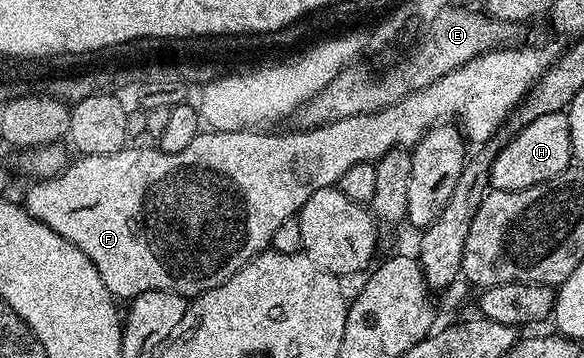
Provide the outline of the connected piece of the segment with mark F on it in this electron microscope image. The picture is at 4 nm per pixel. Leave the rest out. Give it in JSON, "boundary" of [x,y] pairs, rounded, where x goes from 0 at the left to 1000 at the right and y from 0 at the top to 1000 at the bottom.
{"boundary":[[[873,123],[849,140],[827,145],[807,168],[800,168],[800,179],[752,212],[748,223],[724,246],[705,251],[693,274],[687,274],[676,291],[670,291],[654,307],[644,307],[634,318],[594,324],[572,341],[560,341],[555,352],[509,358],[503,374],[447,374],[454,369],[440,358],[358,363],[337,374],[334,391],[327,391],[327,402],[320,402],[320,413],[313,413],[313,425],[279,425],[272,413],[253,419],[248,408],[238,408],[245,402],[228,402],[204,425],[190,425],[176,436],[147,430],[134,439],[130,444],[134,453],[120,450],[111,472],[103,486],[94,489],[92,497],[58,506],[55,511],[57,522],[43,542],[39,573],[55,609],[80,626],[80,637],[101,648],[101,659],[108,659],[108,670],[128,682],[135,693],[135,704],[142,704],[149,715],[149,726],[156,726],[156,737],[163,737],[170,771],[176,771],[176,793],[183,793],[183,804],[192,816],[195,835],[209,838],[207,832],[214,832],[212,838],[226,838],[253,810],[291,810],[312,827],[336,827],[351,810],[382,793],[402,760],[409,760],[409,749],[416,749],[425,737],[438,709],[452,709],[455,698],[462,696],[478,626],[485,626],[485,615],[503,606],[514,592],[519,570],[526,570],[526,559],[533,547],[539,547],[539,536],[575,522],[577,506],[584,500],[587,480],[594,480],[594,469],[601,469],[601,458],[622,458],[623,453],[642,458],[663,425],[682,413],[705,413],[721,394],[721,383],[733,363],[764,346],[781,352],[805,399],[829,402],[842,391],[851,366],[863,355],[878,304],[899,282],[899,265],[904,263],[913,232],[926,218],[930,201],[940,184],[945,184],[950,170],[950,140],[947,151],[947,140],[940,128],[892,126]]]}

